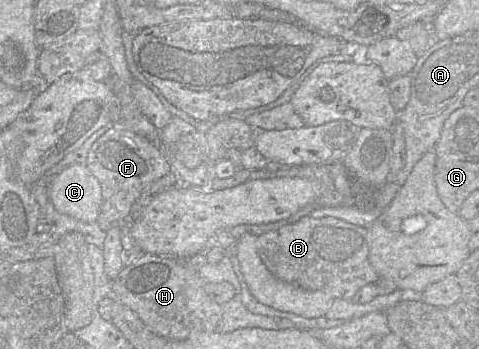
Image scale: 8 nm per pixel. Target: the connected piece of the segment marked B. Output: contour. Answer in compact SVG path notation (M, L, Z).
M305 216L293 224L257 237L258 253L268 270L278 279L306 290L321 290L334 299L351 299L368 284L376 284L380 277L370 264L368 230L334 217Z

